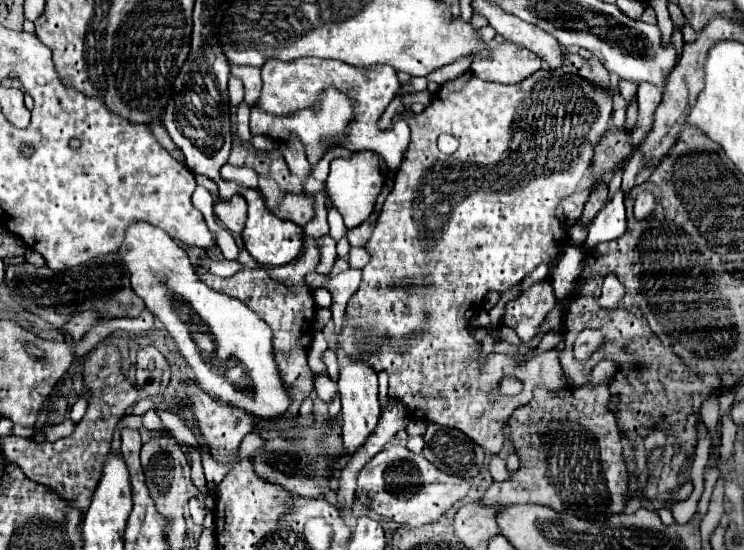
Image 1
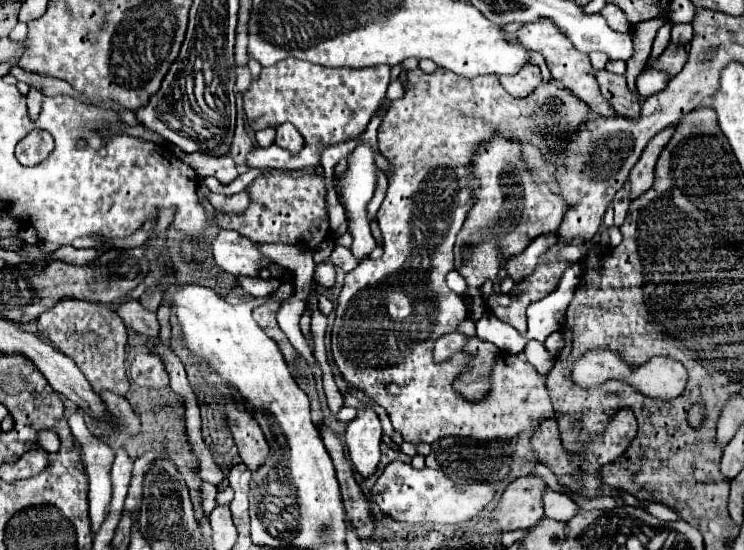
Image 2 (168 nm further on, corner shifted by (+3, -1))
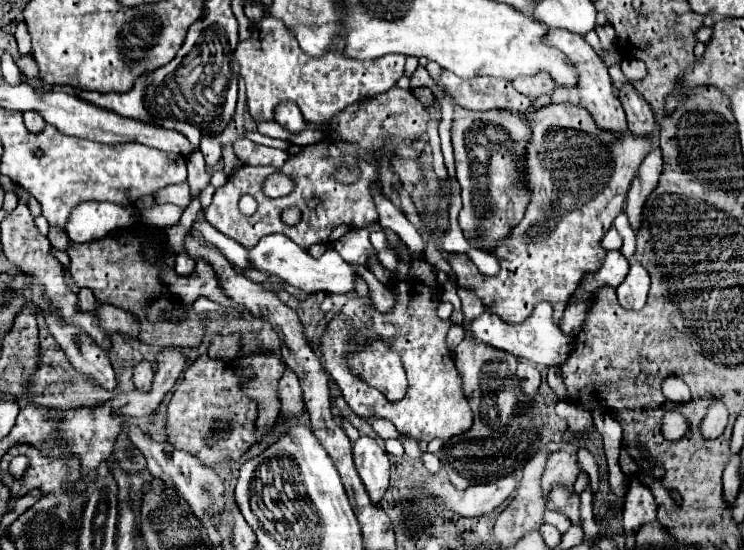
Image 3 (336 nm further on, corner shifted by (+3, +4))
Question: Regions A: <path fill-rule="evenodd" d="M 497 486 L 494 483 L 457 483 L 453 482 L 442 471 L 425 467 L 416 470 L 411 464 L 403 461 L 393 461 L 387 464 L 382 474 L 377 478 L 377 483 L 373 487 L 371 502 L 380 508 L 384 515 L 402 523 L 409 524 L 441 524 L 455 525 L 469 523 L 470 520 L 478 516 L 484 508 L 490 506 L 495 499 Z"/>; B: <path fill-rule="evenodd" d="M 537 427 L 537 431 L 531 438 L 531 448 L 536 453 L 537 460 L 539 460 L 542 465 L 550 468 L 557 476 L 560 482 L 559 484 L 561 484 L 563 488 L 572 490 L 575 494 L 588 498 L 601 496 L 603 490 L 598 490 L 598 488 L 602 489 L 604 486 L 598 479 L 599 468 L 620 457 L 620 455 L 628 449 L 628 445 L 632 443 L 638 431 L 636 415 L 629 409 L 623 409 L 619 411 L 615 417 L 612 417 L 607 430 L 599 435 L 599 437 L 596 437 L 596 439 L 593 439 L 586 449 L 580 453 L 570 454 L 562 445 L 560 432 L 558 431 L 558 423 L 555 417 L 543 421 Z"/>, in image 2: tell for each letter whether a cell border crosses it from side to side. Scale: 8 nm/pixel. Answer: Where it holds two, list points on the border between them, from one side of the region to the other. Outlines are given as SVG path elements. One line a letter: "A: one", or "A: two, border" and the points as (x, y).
A: one
B: one

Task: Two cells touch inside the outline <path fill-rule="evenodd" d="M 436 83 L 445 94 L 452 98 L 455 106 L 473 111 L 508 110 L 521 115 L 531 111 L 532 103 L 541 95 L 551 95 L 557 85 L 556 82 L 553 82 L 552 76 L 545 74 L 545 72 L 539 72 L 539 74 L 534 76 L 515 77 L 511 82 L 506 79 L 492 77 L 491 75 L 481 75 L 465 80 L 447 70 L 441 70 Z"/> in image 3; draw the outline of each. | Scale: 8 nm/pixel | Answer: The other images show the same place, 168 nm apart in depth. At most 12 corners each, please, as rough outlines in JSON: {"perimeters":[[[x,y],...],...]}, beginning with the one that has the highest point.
{"perimeters":[[[441,70],[436,80],[455,106],[525,115],[532,101],[511,81],[465,80]],[[539,72],[515,77],[516,91],[532,102],[551,95],[557,85],[552,76]]]}

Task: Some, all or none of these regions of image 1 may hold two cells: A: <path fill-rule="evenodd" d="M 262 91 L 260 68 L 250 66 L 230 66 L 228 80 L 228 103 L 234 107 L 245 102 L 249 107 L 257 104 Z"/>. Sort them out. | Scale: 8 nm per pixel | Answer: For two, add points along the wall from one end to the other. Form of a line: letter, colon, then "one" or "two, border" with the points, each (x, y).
A: two, border (230, 76), (236, 77), (242, 83), (244, 100)

